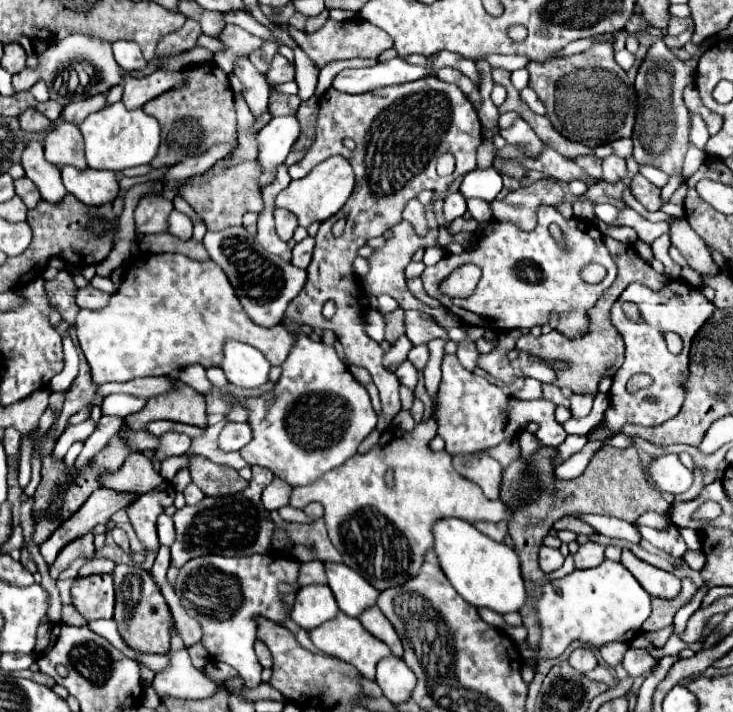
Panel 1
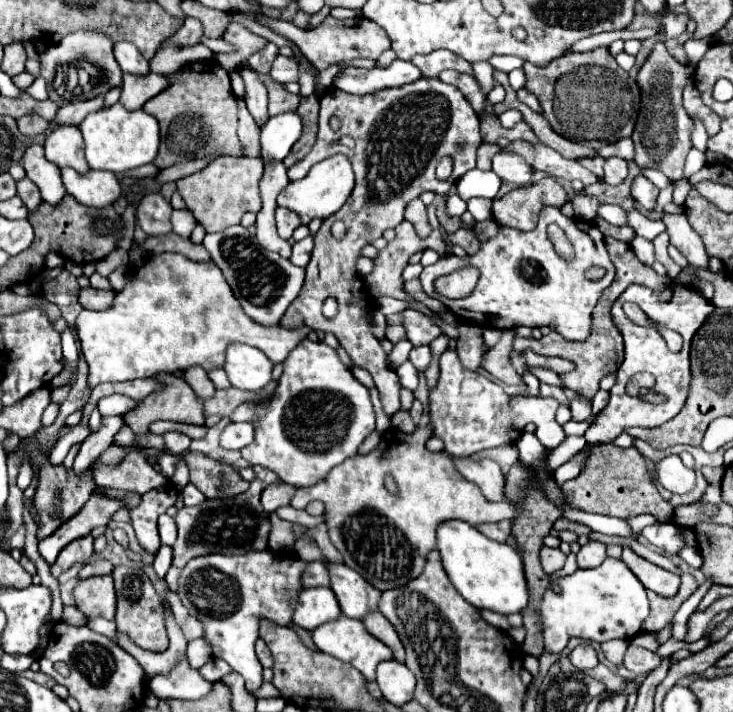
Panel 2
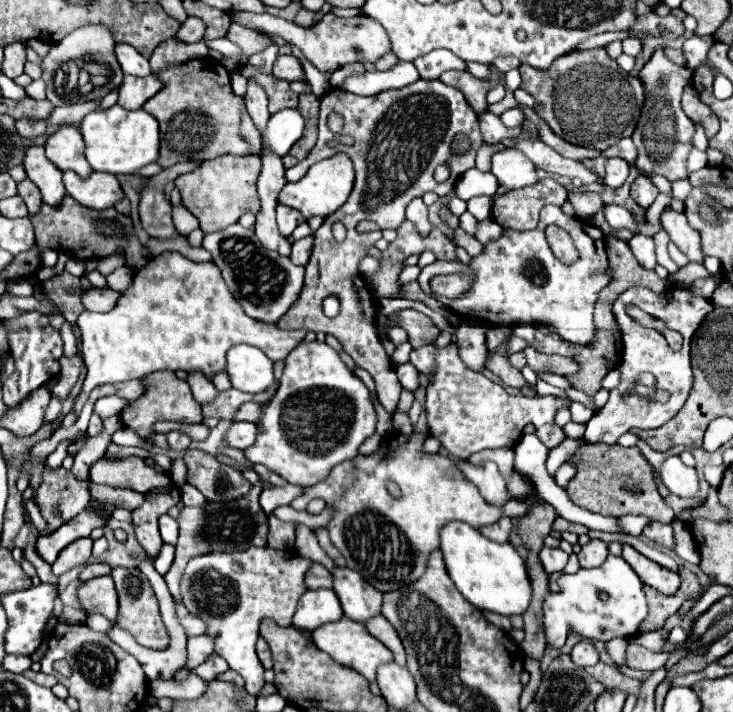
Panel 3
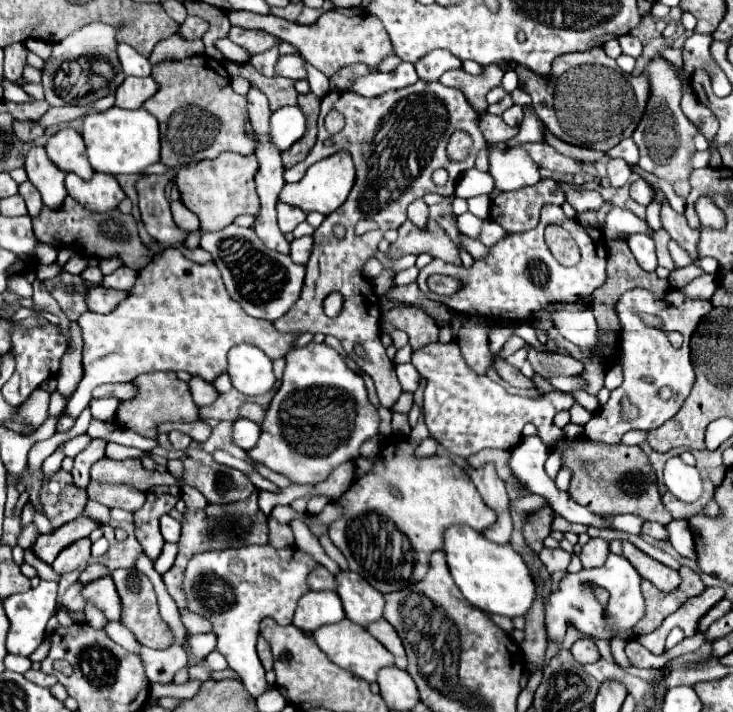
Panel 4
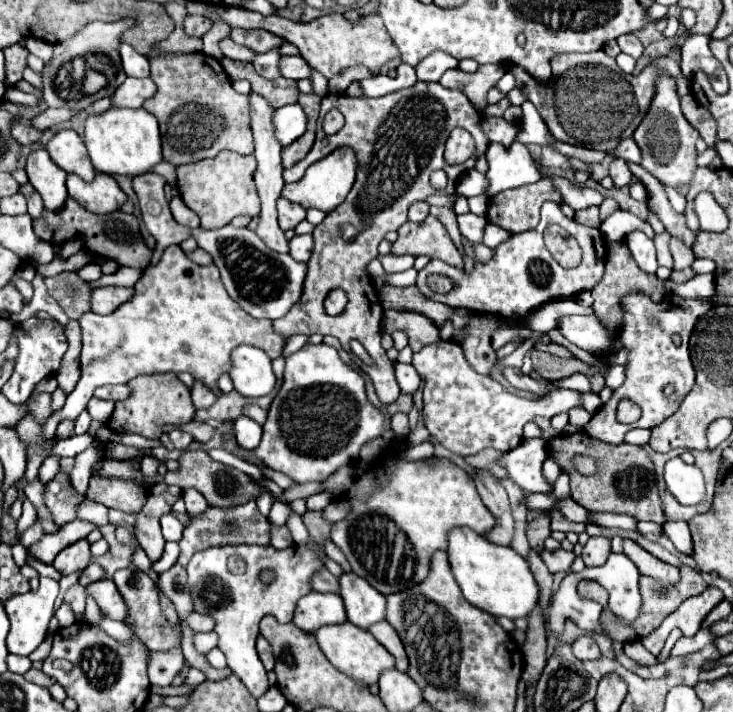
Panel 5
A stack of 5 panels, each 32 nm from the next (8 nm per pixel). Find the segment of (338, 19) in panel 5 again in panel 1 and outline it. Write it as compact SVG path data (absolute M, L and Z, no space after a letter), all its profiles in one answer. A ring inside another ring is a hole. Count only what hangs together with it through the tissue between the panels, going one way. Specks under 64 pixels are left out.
M352 18L352 20L344 20L344 22L334 22L328 20L324 24L324 28L320 28L314 34L306 34L302 30L284 26L292 38L298 42L298 46L312 58L312 62L322 68L324 64L332 62L332 60L344 60L344 58L372 58L376 60L384 50L392 48L394 42L388 34L384 34L384 30L380 30L378 26L372 26L370 22L364 22L360 18Z

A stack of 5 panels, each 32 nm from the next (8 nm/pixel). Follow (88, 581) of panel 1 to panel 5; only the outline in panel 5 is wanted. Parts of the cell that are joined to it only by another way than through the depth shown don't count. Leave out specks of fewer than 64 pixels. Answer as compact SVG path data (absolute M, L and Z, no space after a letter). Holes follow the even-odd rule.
M102 578L92 582L92 586L86 586L86 594L96 600L104 616L110 620L124 620L124 600L120 598L120 592L110 578Z

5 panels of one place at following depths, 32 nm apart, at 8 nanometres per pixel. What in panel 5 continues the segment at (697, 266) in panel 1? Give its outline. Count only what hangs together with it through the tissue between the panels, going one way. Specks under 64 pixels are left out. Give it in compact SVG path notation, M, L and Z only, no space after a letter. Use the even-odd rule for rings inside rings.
M628 164L628 166L630 166L630 170L632 170L632 174L638 176L638 178L644 182L644 186L648 188L648 192L652 194L652 202L648 202L648 206L652 206L652 208L656 210L656 214L658 214L658 218L662 220L666 232L668 232L670 236L682 240L688 248L692 248L692 244L694 244L694 240L696 240L696 234L686 226L684 214L678 214L678 212L672 210L672 206L670 206L670 202L668 202L668 198L666 198L666 192L664 192L664 188L662 188L662 184L660 184L660 180L656 180L652 174L648 174L648 172L646 172L642 166L638 166L638 164Z

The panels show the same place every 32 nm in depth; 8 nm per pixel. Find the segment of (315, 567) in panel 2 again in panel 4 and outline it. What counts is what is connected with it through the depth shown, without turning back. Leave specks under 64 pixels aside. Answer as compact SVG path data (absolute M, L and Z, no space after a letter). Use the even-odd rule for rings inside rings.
M318 564L308 574L308 586L310 590L336 590L336 580L334 580L334 574L330 574L324 566Z

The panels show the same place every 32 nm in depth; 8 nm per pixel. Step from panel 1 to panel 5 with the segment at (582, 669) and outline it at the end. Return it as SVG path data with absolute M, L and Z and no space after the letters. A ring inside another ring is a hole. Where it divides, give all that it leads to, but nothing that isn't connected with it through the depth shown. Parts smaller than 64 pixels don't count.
M590 634L580 636L580 638L572 644L572 652L574 652L574 656L576 656L578 660L582 660L582 662L600 658L600 650L598 650L598 646L596 646L596 642L594 642L594 638L592 638Z

